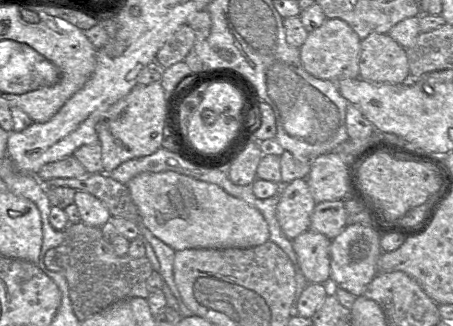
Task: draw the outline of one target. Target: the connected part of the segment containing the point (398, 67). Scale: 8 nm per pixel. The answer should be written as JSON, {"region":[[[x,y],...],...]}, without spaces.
{"region":[[[371,33],[361,41],[359,76],[375,83],[407,83],[410,70],[406,49],[388,34]]]}

